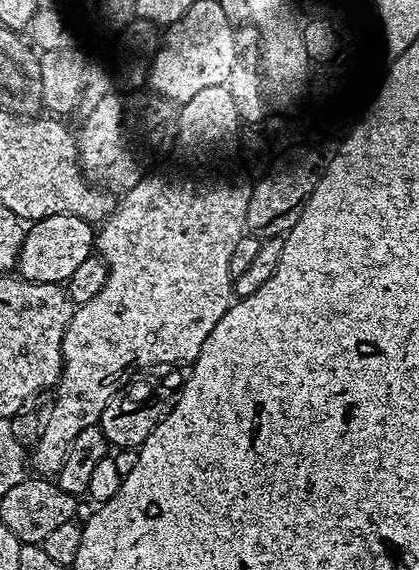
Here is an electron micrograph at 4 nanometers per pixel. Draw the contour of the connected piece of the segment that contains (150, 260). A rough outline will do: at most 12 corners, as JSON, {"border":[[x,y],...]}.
{"border":[[225,85],[96,230],[31,448],[56,478],[130,377],[196,361],[246,236]]}

